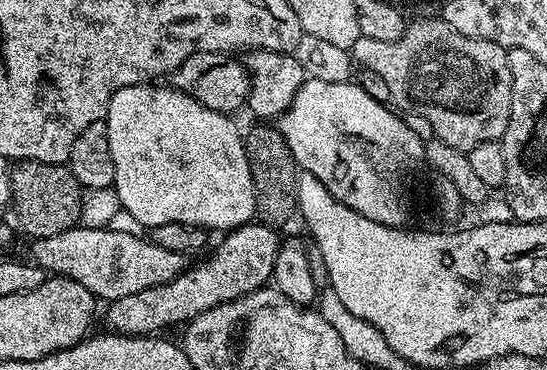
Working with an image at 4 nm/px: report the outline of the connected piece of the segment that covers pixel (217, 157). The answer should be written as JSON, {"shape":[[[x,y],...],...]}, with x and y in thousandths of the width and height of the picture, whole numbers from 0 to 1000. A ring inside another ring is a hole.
{"shape":[[[269,224],[214,241],[194,292],[197,408],[205,408],[208,495],[223,562],[267,614],[293,603],[364,608],[389,624],[419,624],[448,608],[466,584],[461,465],[444,392],[444,362],[422,319],[397,305],[296,224]]]}

